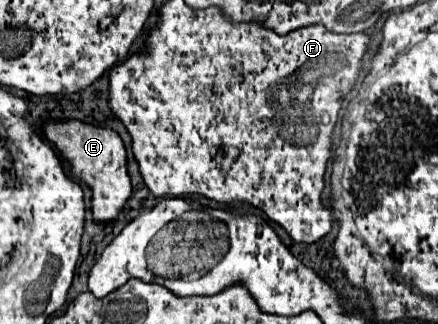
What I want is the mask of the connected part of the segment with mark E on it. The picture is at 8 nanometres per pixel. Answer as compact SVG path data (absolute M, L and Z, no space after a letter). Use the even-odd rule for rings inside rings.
M47 119L41 125L41 131L45 139L51 141L57 151L69 161L73 177L77 177L91 189L91 215L95 223L107 225L115 221L133 193L131 177L127 171L127 151L123 147L121 137L111 127L99 127L77 119Z

